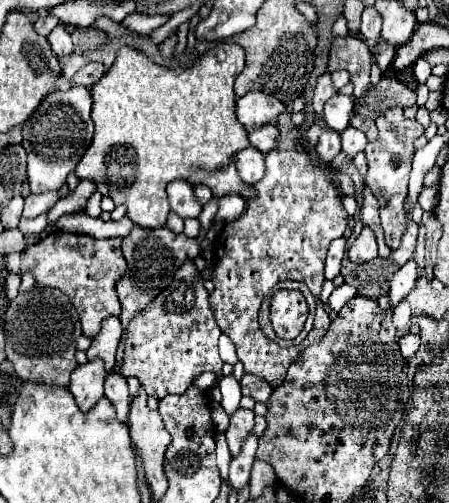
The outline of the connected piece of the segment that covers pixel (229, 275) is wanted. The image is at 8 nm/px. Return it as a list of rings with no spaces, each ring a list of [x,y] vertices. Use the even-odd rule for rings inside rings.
[[[285,111],[277,117],[277,127],[279,127],[277,147],[271,149],[269,153],[265,153],[267,169],[265,169],[263,179],[253,185],[255,195],[251,199],[245,199],[243,215],[235,221],[227,221],[223,225],[223,229],[219,231],[219,235],[215,237],[215,243],[213,243],[215,271],[213,271],[213,277],[211,277],[211,281],[215,283],[215,291],[209,297],[215,321],[221,327],[221,331],[225,335],[229,335],[229,339],[235,343],[237,357],[243,363],[245,373],[251,373],[251,375],[265,379],[271,387],[279,387],[285,379],[289,365],[299,357],[299,353],[309,345],[317,345],[329,329],[329,315],[325,313],[323,303],[319,301],[319,293],[321,293],[321,287],[323,287],[323,281],[325,281],[323,261],[325,261],[325,255],[327,255],[331,241],[337,239],[337,237],[343,237],[343,233],[347,229],[347,211],[343,207],[343,195],[341,195],[339,187],[333,183],[331,165],[315,159],[303,147],[299,127],[295,127],[291,123],[289,111]],[[287,279],[303,281],[309,287],[309,291],[313,293],[313,297],[317,299],[315,325],[313,325],[311,333],[305,337],[305,341],[301,345],[295,345],[295,347],[279,347],[275,341],[265,337],[265,333],[261,331],[259,321],[257,321],[257,313],[259,313],[259,307],[261,307],[265,295],[279,281],[287,281]]]

